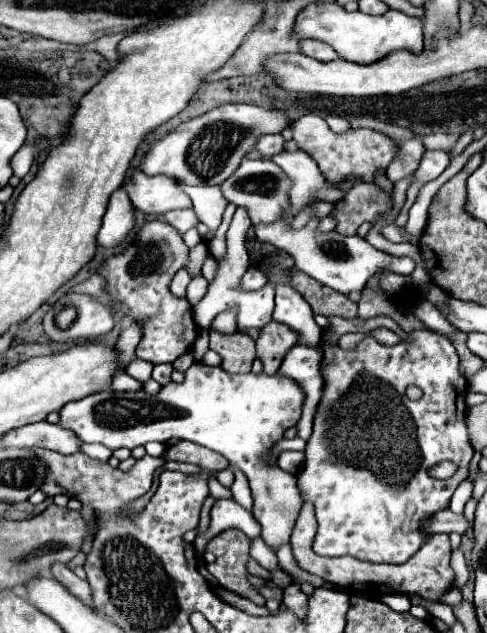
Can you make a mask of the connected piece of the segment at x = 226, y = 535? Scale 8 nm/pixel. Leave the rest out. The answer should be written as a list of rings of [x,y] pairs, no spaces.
[[[225,530],[221,536],[213,538],[207,544],[217,558],[215,564],[209,564],[209,574],[215,576],[217,584],[237,592],[243,598],[249,598],[257,606],[265,606],[265,598],[257,592],[257,588],[249,582],[247,562],[249,562],[249,548],[251,540],[241,530]]]

